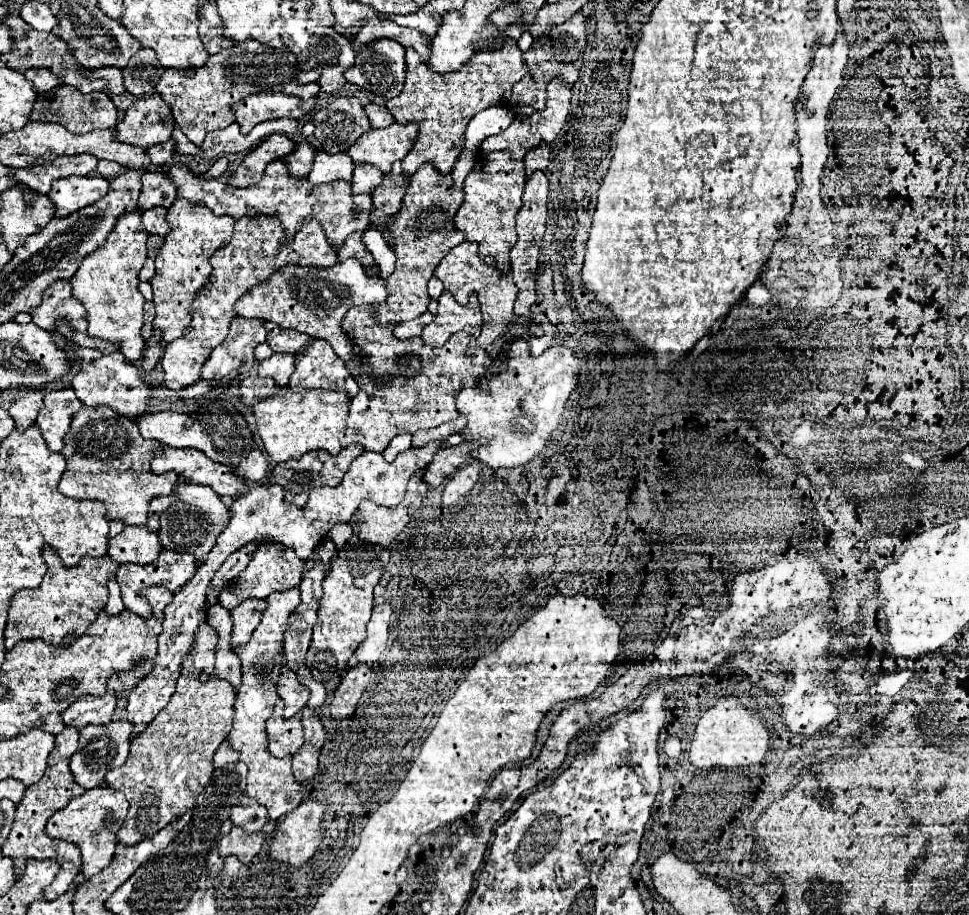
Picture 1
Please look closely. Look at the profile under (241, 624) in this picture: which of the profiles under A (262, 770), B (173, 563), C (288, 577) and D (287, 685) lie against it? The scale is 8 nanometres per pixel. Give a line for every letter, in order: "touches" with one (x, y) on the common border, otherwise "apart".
A: touches (256, 625)
B: apart
C: touches (246, 599)
D: apart

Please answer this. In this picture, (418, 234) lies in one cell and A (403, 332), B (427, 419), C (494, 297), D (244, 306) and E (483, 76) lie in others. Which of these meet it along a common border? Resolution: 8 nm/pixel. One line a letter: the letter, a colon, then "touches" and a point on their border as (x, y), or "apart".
A: touches (411, 318)
B: touches (378, 321)
C: touches (446, 254)
D: touches (382, 282)
E: touches (434, 168)

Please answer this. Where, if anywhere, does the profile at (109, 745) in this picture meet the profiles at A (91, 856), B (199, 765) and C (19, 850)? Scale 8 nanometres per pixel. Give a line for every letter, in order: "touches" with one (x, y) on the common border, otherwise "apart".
A: touches (92, 787)
B: touches (119, 766)
C: touches (70, 759)

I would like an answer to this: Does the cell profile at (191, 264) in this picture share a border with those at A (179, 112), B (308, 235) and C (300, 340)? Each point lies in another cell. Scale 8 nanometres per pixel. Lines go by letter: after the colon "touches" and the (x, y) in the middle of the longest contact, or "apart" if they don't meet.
A: apart
B: touches (203, 286)
C: apart

